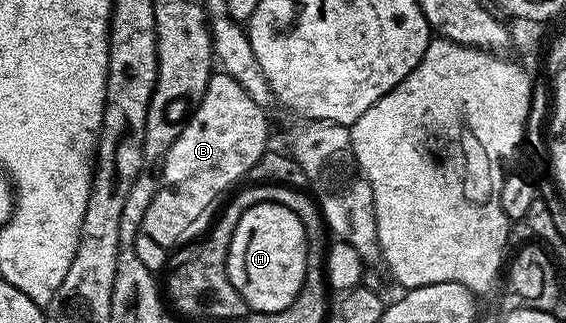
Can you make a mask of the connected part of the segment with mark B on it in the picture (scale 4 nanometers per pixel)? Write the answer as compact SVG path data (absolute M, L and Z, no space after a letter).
M224 73L210 75L209 84L203 93L203 101L199 101L199 105L185 123L183 133L179 133L175 145L171 145L171 149L163 161L155 201L151 201L151 205L147 205L147 213L141 222L142 232L147 237L152 237L158 245L170 249L176 248L176 243L188 233L189 226L232 183L240 184L248 176L251 165L255 165L255 161L259 161L259 157L263 157L263 153L270 146L269 123L265 120L265 114L267 114L266 108L251 101L251 97L247 97L247 89L243 89L243 85L239 85L239 81L235 81Z

